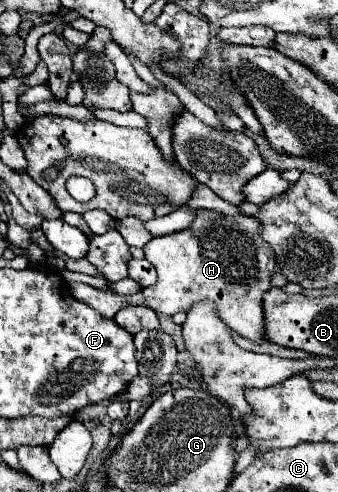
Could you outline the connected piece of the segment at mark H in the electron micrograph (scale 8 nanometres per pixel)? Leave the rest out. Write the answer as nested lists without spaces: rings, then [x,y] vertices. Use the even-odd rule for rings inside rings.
[[[199,210],[191,228],[151,238],[143,250],[159,274],[153,286],[143,288],[149,308],[163,314],[177,314],[187,312],[203,298],[211,298],[223,322],[237,334],[257,344],[269,342],[265,336],[263,294],[273,288],[271,276],[277,260],[271,246],[263,242],[261,224],[253,216],[221,216]]]

